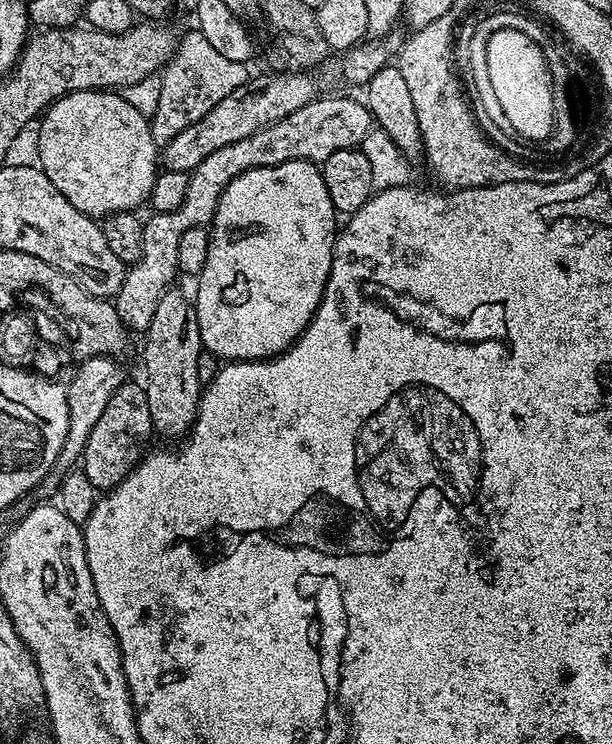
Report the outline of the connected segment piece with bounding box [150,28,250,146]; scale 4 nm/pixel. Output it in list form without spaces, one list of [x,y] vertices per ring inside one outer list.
[[[193,29],[179,39],[179,48],[165,65],[160,78],[160,98],[157,110],[150,117],[151,134],[158,146],[168,144],[186,127],[200,121],[228,94],[250,78],[245,63],[223,57],[199,29]]]

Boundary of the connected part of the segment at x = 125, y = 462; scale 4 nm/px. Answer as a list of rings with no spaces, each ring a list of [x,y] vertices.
[[[132,382],[118,386],[110,402],[106,402],[106,410],[102,410],[98,422],[94,422],[90,438],[86,438],[82,457],[82,470],[86,478],[94,482],[97,490],[111,490],[118,487],[144,459],[146,449],[149,447],[148,439],[153,439],[153,436],[147,387],[143,383],[132,384]]]

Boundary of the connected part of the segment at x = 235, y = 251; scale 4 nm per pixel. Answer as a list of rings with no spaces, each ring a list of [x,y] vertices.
[[[291,160],[275,164],[273,168],[251,168],[243,172],[238,178],[226,186],[220,195],[218,210],[214,214],[210,225],[209,253],[206,254],[206,264],[202,268],[196,284],[194,307],[198,326],[200,327],[200,343],[209,352],[224,362],[239,362],[242,360],[267,360],[281,352],[288,351],[295,344],[298,337],[307,330],[308,323],[316,317],[318,306],[324,297],[324,291],[330,278],[332,269],[332,254],[336,246],[338,227],[336,228],[338,213],[336,207],[330,202],[330,194],[326,190],[324,173],[311,160]]]

